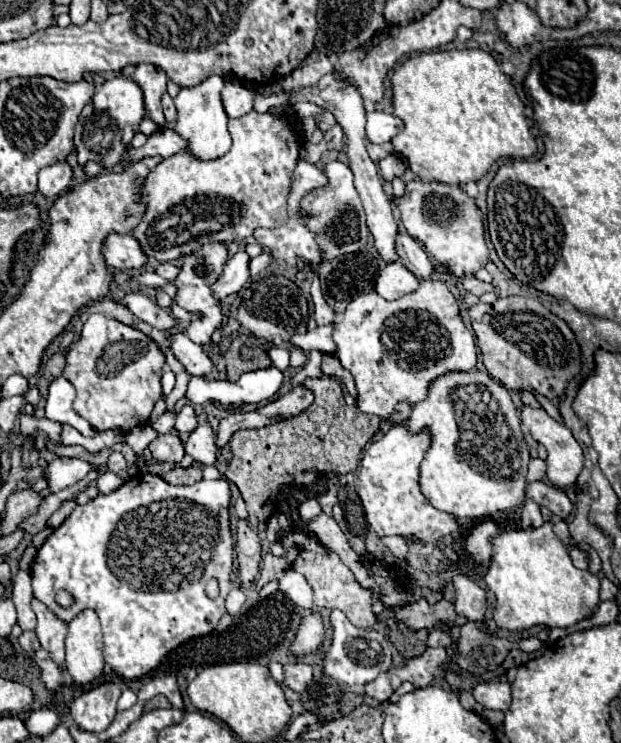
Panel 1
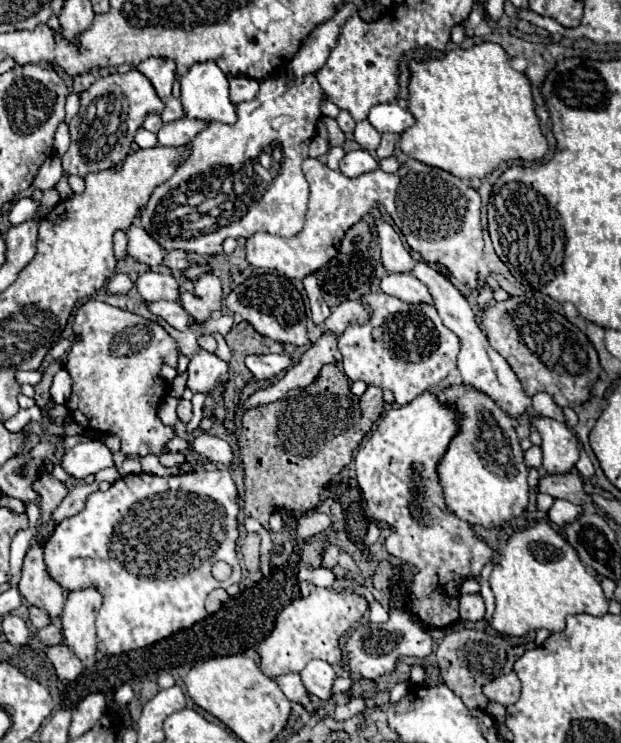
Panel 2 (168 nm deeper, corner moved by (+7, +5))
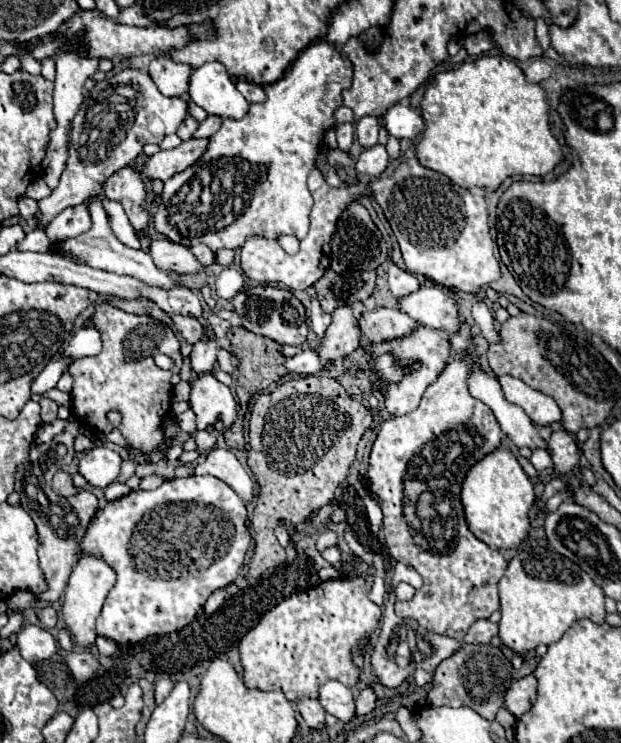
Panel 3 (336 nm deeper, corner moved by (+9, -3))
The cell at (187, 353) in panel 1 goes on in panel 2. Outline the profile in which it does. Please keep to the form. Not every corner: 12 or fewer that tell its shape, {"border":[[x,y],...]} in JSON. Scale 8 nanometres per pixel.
{"border":[[200,350],[188,364],[188,388],[214,394],[228,372],[218,356]]}

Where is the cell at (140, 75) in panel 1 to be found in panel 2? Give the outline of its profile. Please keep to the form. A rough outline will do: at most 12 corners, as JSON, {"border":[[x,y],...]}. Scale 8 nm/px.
{"border":[[148,58],[136,66],[168,98],[176,80],[176,64]]}

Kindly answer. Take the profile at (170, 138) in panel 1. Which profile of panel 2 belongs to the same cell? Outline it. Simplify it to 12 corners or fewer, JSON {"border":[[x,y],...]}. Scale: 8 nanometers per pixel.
{"border":[[182,118],[158,132],[162,146],[188,144],[208,124]]}

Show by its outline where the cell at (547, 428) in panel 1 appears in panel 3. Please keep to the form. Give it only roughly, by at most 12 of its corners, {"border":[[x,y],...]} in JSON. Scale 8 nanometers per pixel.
{"border":[[558,428],[548,440],[554,474],[566,476],[578,464],[574,436]]}

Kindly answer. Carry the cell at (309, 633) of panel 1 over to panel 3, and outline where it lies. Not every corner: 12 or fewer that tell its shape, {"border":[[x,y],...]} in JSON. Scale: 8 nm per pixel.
{"border":[[328,580],[240,640],[244,684],[290,702],[358,684],[350,648],[382,612]]}

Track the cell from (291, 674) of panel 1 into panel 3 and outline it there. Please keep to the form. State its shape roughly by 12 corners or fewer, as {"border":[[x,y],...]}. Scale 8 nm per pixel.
{"border":[[328,680],[318,690],[322,708],[342,722],[354,718],[348,686]]}

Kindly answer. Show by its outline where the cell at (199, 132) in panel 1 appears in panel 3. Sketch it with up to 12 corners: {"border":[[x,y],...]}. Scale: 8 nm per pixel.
{"border":[[220,62],[190,76],[190,102],[210,116],[240,120],[244,96]]}

